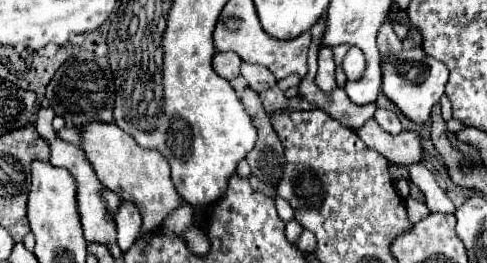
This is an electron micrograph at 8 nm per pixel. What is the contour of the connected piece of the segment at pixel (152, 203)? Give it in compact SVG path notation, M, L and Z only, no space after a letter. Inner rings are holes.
M113 122L85 124L83 128L79 128L79 132L81 132L81 148L87 154L87 160L91 162L101 184L139 208L143 216L143 226L137 240L143 238L147 232L155 230L175 208L181 206L181 196L169 178L169 164L157 150L141 148L127 132L123 132Z

